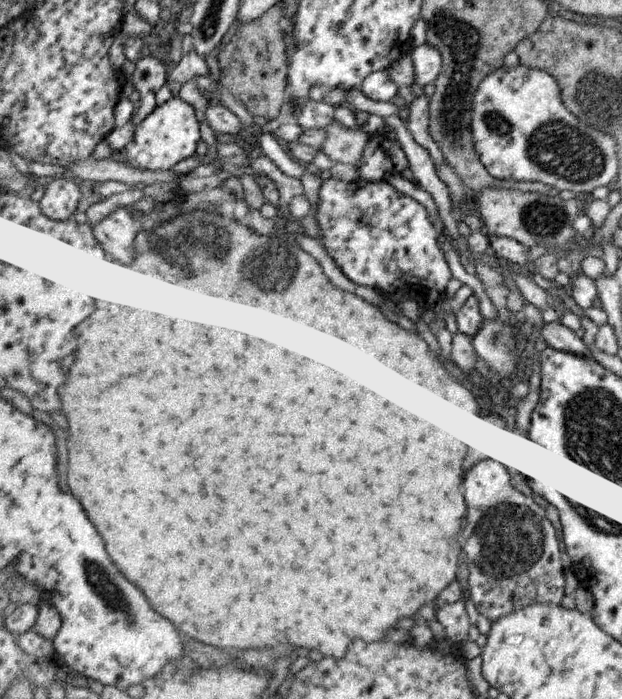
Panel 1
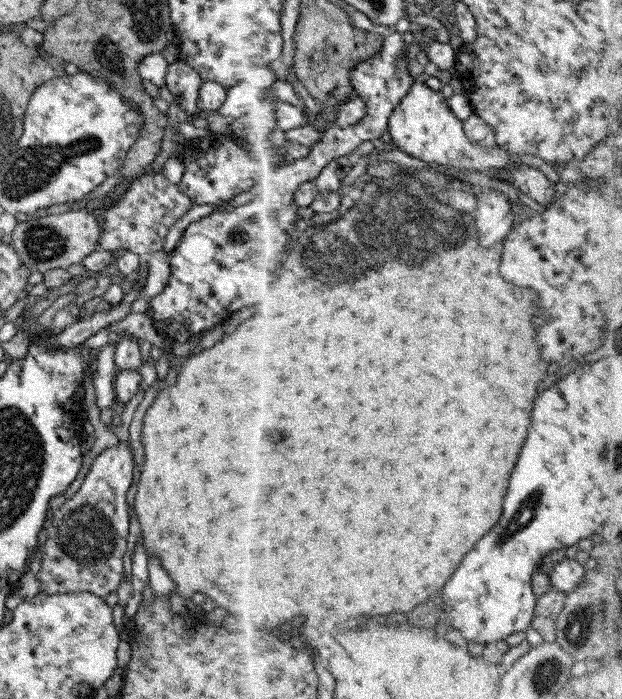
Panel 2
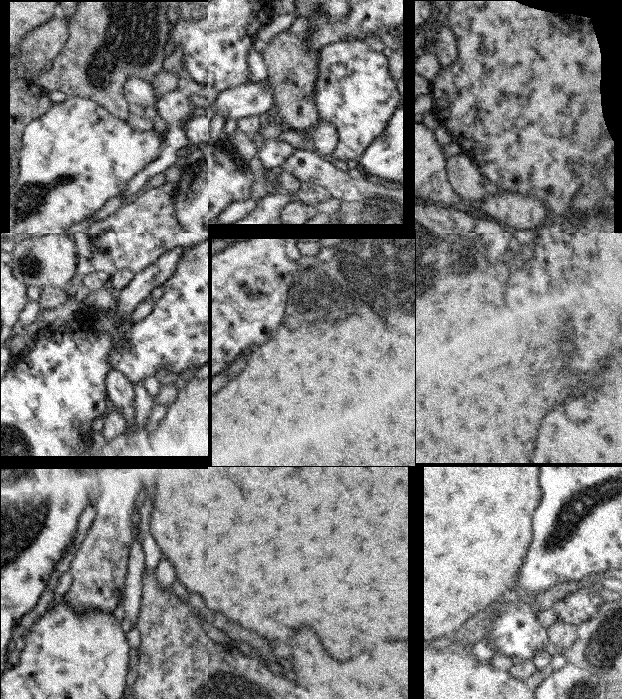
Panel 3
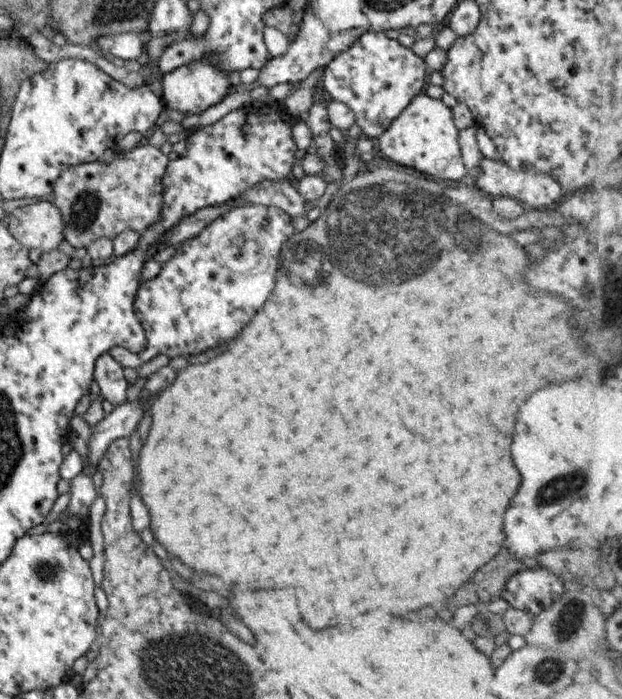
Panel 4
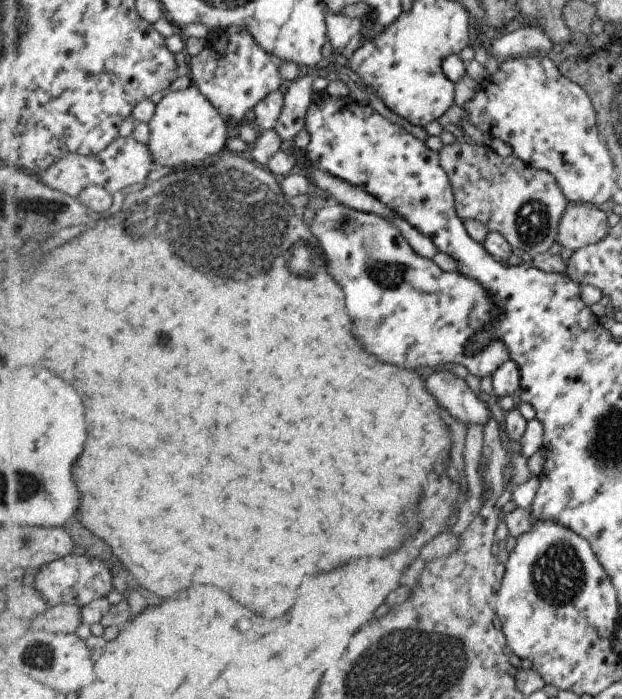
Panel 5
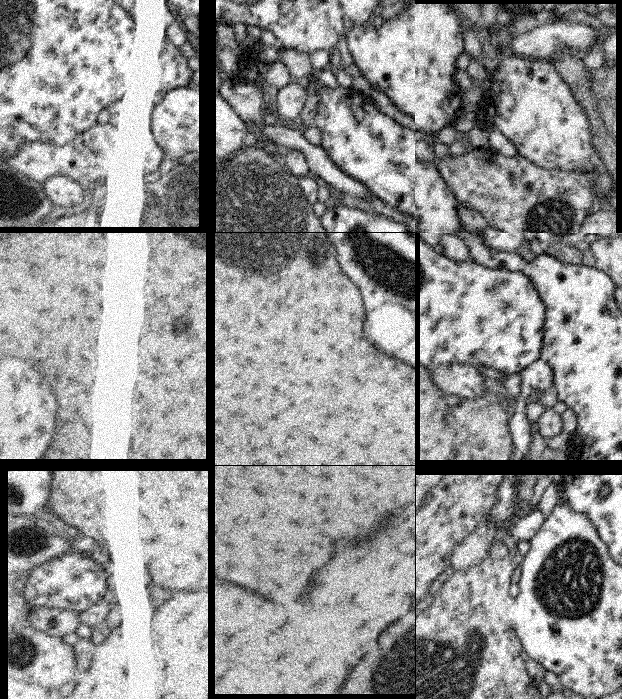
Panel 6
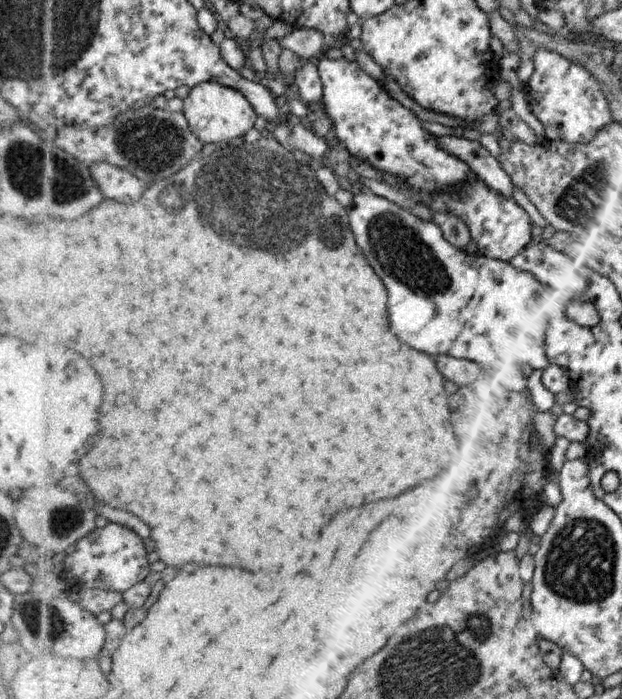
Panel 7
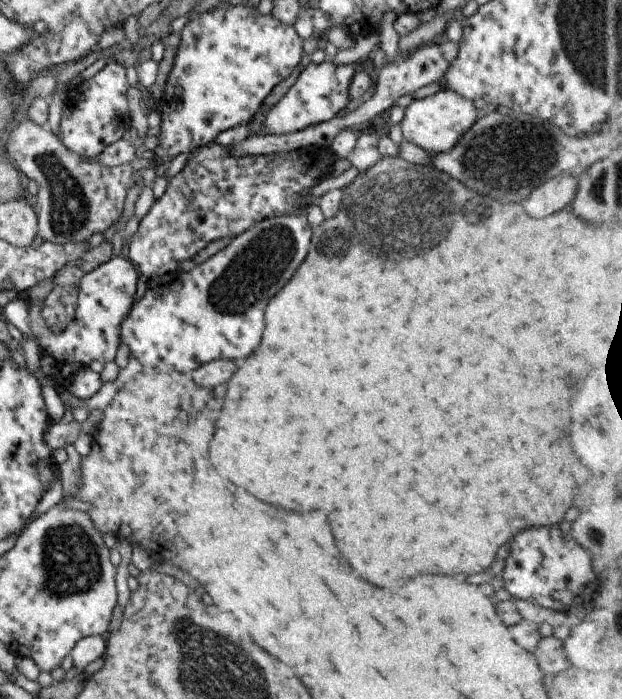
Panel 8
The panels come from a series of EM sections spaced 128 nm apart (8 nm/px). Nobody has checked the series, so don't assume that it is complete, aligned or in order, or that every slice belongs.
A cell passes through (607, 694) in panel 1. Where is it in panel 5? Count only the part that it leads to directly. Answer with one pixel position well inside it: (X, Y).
(557, 606)

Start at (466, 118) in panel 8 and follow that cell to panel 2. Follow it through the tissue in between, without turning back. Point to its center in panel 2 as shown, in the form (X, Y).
(421, 125)

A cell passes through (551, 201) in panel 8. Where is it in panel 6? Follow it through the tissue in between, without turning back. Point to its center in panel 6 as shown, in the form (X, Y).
(64, 192)

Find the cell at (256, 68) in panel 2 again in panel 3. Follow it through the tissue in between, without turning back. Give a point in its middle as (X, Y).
(251, 99)

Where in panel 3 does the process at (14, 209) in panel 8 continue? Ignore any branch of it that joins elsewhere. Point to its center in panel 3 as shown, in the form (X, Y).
(50, 260)

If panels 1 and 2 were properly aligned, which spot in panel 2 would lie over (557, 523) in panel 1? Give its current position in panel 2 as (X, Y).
(34, 519)

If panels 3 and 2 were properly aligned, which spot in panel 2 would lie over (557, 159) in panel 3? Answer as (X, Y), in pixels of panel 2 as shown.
(579, 125)

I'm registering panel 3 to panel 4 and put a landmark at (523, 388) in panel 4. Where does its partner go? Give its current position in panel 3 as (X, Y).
(544, 398)

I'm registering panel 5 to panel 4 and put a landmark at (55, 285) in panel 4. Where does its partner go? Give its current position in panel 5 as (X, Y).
(552, 289)

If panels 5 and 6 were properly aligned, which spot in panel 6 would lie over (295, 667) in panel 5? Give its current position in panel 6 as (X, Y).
(317, 662)

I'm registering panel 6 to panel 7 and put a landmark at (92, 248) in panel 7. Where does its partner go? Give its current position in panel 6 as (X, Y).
(37, 256)

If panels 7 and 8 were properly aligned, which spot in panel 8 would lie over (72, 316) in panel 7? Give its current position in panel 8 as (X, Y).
(585, 332)

